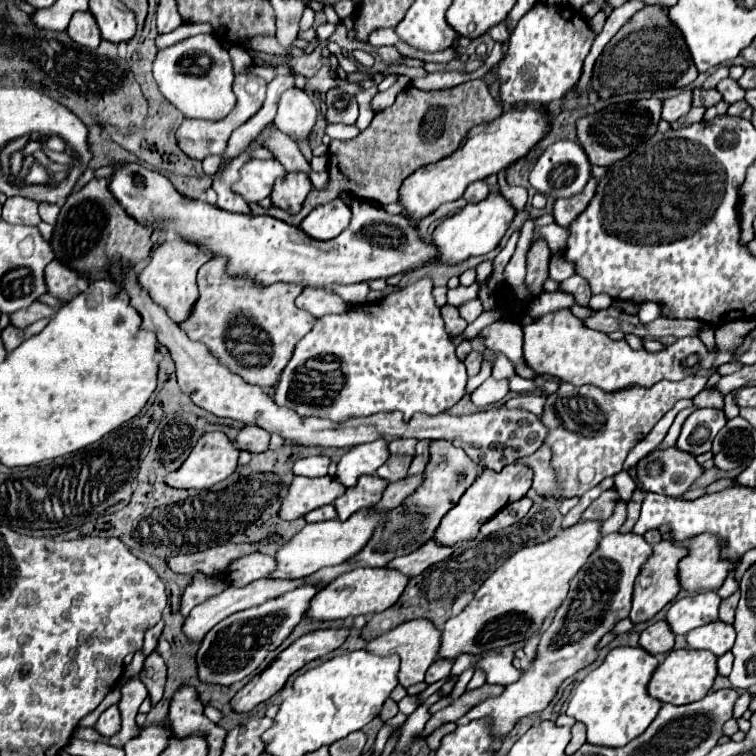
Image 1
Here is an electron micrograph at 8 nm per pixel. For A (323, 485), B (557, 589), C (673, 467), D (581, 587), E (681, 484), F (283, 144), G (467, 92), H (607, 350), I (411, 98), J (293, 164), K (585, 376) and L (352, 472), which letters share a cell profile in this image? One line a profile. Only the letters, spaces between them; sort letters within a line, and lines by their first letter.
A
B
C E
D
F J
G I
H K
L

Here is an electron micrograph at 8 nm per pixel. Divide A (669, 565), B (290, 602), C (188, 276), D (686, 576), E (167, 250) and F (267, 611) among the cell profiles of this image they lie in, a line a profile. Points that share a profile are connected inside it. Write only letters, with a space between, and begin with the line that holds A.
A
B F
C E
D

